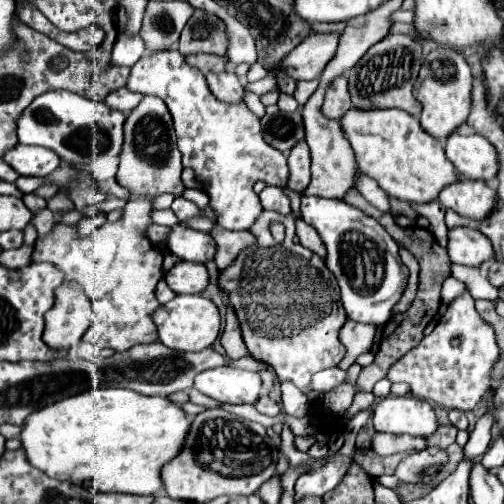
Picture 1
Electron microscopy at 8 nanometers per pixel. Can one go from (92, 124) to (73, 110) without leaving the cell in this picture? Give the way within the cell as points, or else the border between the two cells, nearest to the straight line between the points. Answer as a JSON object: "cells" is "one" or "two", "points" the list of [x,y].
{"cells":"one","points":[[83,116]]}

